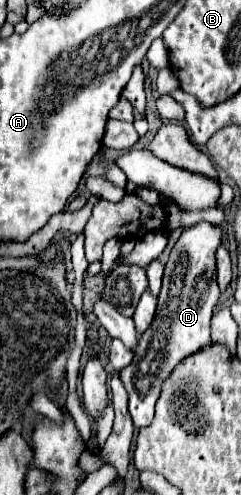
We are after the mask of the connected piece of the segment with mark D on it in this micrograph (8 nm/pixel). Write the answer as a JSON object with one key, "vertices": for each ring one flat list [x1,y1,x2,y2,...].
{"vertices":[[198,221,196,225,182,231,168,255,154,321,148,331,140,335,132,363,120,371,122,383,130,395,128,409,138,429,150,425,156,399,160,397,160,387,174,371,176,363,210,345,210,317,220,297,216,283,216,247,220,247,222,235,224,233,218,225]]}

